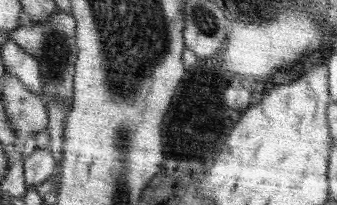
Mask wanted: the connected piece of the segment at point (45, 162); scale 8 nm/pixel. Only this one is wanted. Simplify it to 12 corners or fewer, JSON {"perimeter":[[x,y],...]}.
{"perimeter":[[49,144],[23,158],[25,185],[43,184],[58,163]]}

